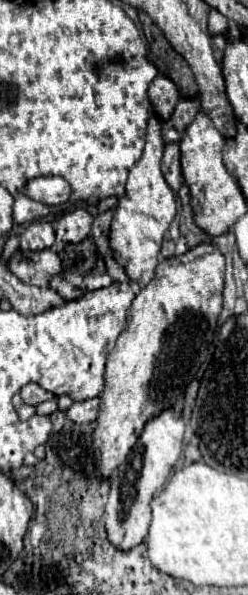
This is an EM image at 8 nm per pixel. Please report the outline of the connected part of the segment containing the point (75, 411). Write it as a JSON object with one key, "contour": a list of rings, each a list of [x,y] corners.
{"contour":[[[99,397],[73,403],[65,413],[67,419],[75,423],[95,423],[95,419],[99,417]]]}

